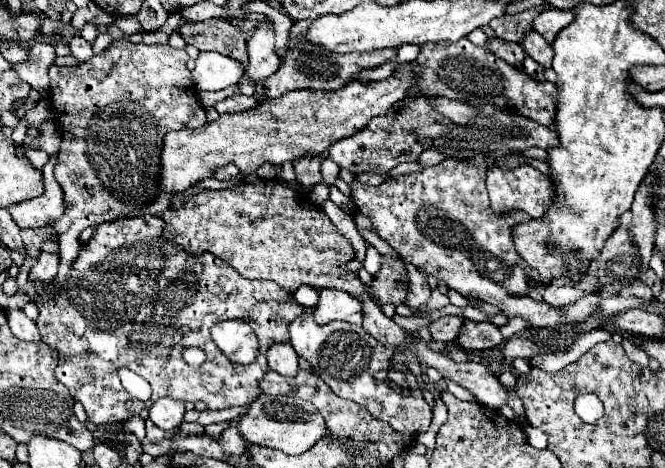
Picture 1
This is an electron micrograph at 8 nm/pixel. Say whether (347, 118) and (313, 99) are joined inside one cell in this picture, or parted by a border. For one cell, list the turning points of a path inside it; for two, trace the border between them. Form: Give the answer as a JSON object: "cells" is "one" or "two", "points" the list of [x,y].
{"cells":"one","points":[[326,113]]}

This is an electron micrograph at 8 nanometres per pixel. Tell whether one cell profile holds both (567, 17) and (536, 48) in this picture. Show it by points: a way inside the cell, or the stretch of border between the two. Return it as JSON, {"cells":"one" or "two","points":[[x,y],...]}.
{"cells":"two","points":[[532,29],[535,30],[535,32],[541,34],[541,36],[543,36],[543,38],[547,42],[549,42],[549,44],[552,44]]}

